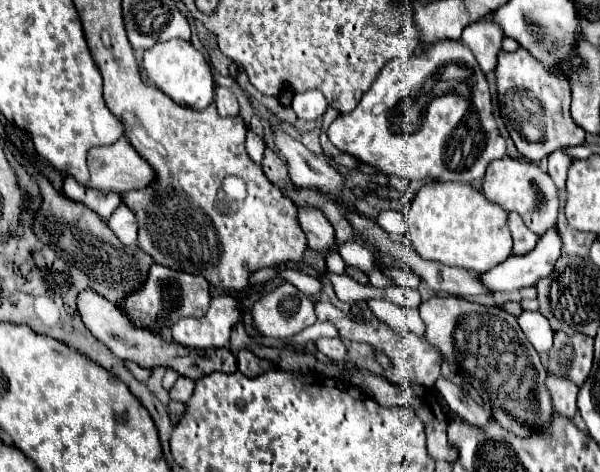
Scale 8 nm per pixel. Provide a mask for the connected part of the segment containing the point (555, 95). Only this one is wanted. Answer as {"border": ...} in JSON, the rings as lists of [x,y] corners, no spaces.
{"border":[[[526,49],[514,53],[500,51],[496,65],[498,103],[502,119],[508,127],[516,149],[530,161],[540,161],[558,147],[576,147],[584,143],[584,129],[580,129],[570,117],[570,83],[558,73],[548,71]]]}

